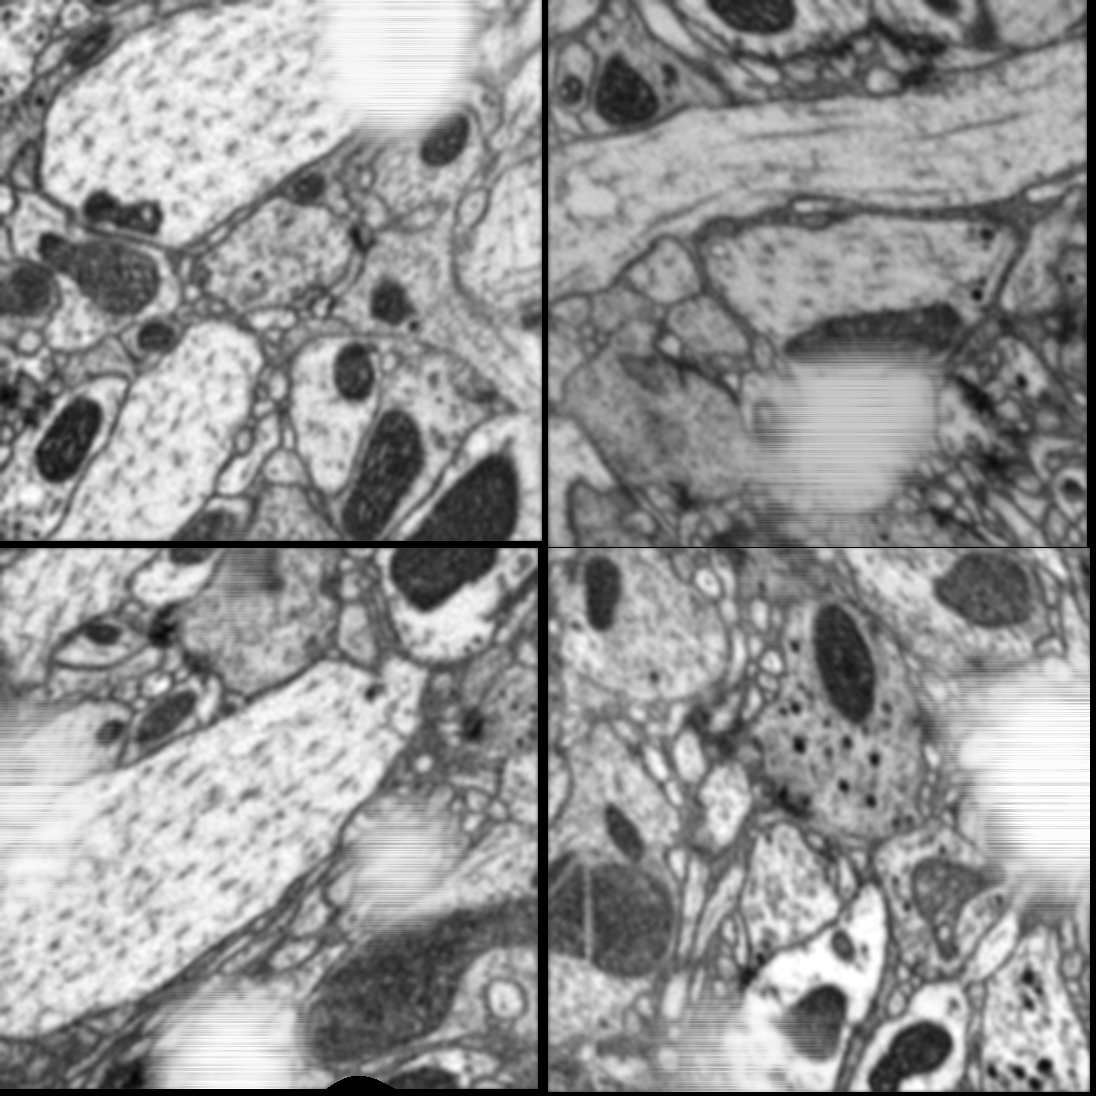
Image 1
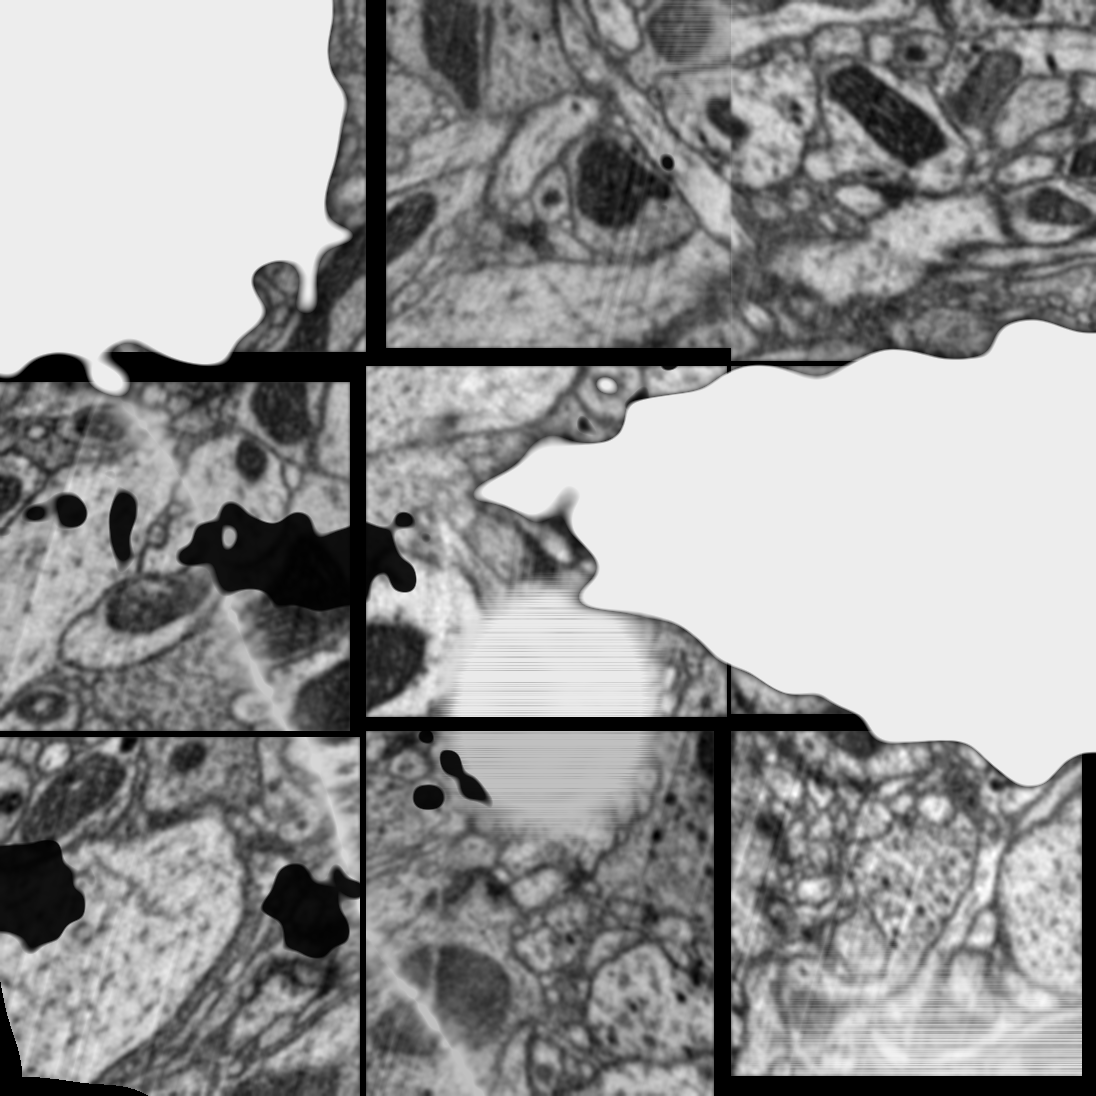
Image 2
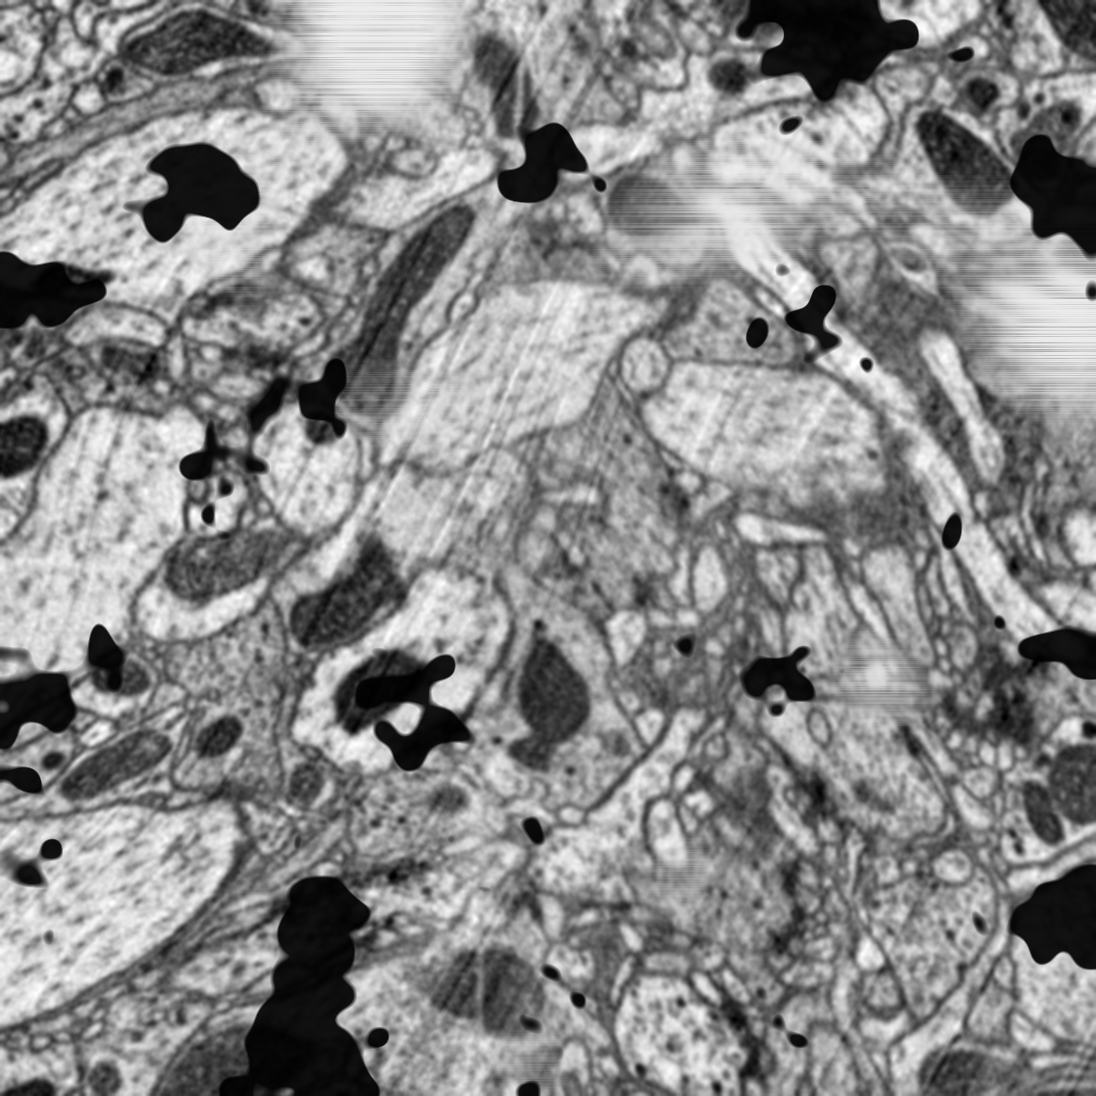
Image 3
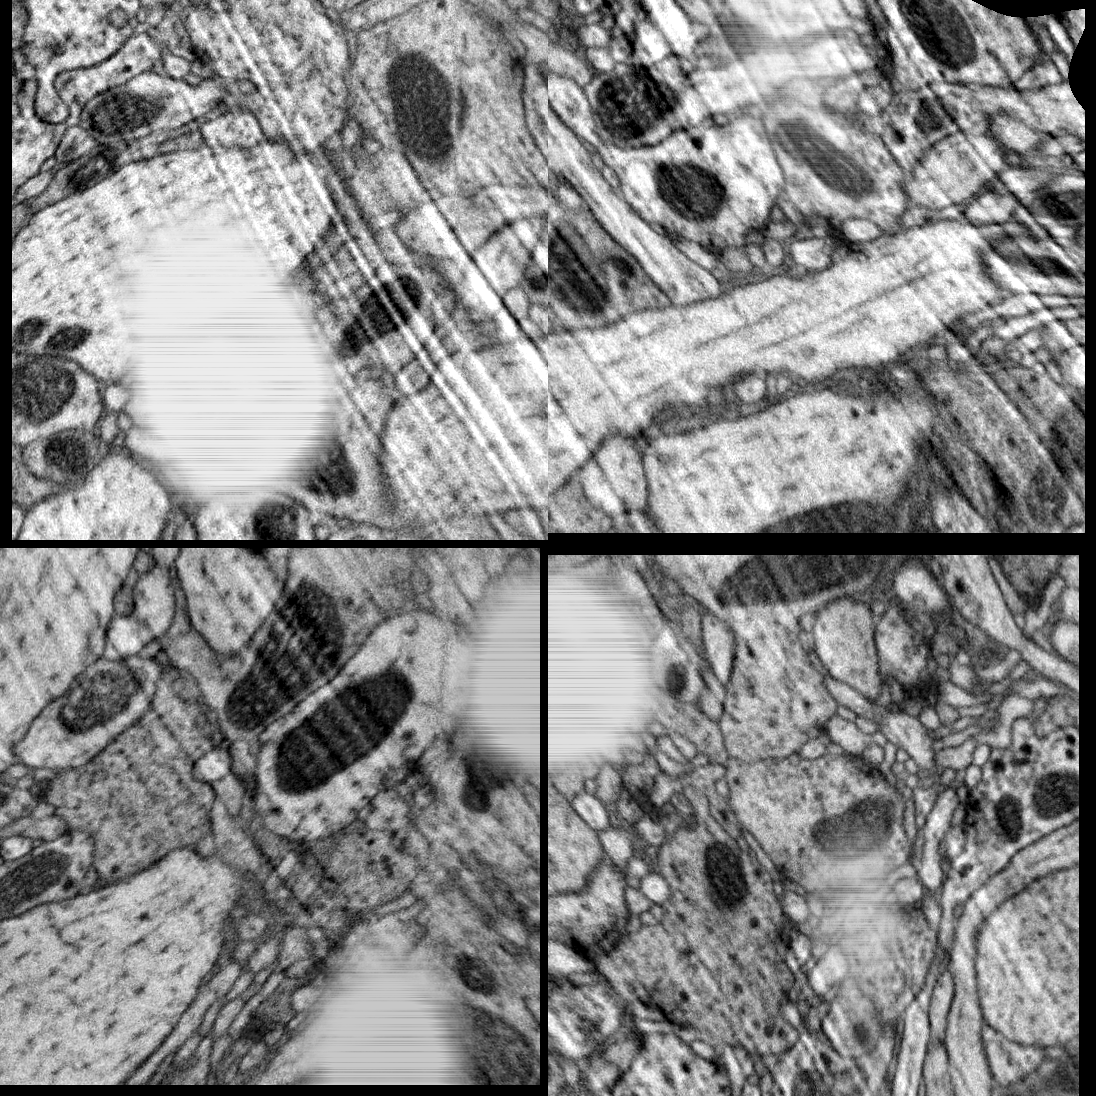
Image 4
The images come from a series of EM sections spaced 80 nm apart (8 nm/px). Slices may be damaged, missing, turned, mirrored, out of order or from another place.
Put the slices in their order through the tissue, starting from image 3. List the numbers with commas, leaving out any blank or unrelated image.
3, 2, 4, 1

